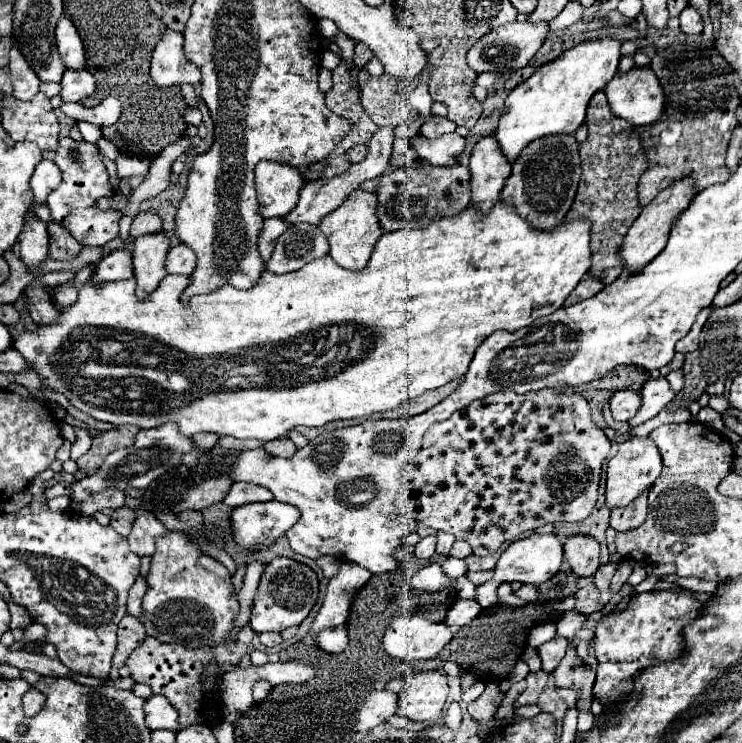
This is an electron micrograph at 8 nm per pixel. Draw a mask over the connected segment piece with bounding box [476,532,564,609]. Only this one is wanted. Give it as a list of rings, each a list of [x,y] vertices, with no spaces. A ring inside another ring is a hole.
[[[532,534],[528,538],[522,538],[522,540],[516,540],[512,542],[500,556],[496,568],[494,568],[494,578],[490,580],[490,584],[482,584],[478,586],[478,596],[476,600],[480,602],[480,606],[483,609],[495,606],[498,603],[496,599],[496,593],[498,584],[502,582],[522,582],[522,584],[542,584],[546,582],[552,574],[556,574],[560,570],[560,564],[562,564],[562,558],[564,558],[564,552],[562,552],[562,542],[554,536],[554,534]]]

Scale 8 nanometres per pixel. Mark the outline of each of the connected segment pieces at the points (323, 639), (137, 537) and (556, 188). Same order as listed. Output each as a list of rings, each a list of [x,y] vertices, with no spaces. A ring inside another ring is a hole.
[[[344,624],[342,626],[334,626],[334,628],[328,628],[328,630],[322,630],[316,640],[318,640],[318,646],[324,652],[338,654],[348,646],[348,630],[346,630]]]
[[[138,510],[136,522],[128,536],[130,550],[138,556],[152,556],[154,554],[154,540],[156,536],[168,534],[168,528],[156,518],[154,512]]]
[[[556,134],[530,142],[512,166],[512,174],[500,194],[500,200],[514,206],[520,218],[524,218],[534,230],[554,230],[560,226],[566,212],[572,206],[580,180],[580,156],[574,136]]]

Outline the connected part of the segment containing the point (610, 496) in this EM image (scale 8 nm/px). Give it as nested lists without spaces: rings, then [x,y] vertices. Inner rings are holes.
[[[630,438],[620,444],[618,454],[608,462],[606,470],[606,508],[626,508],[632,500],[636,500],[644,490],[648,490],[654,480],[660,476],[662,458],[656,444],[650,438]]]

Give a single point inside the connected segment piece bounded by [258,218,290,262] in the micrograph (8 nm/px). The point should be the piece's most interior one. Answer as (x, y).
(273, 227)

